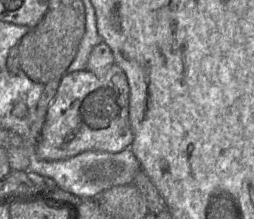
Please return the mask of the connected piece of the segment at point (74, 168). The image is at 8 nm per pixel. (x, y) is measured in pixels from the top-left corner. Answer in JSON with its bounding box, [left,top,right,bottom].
[25,148,141,199]

